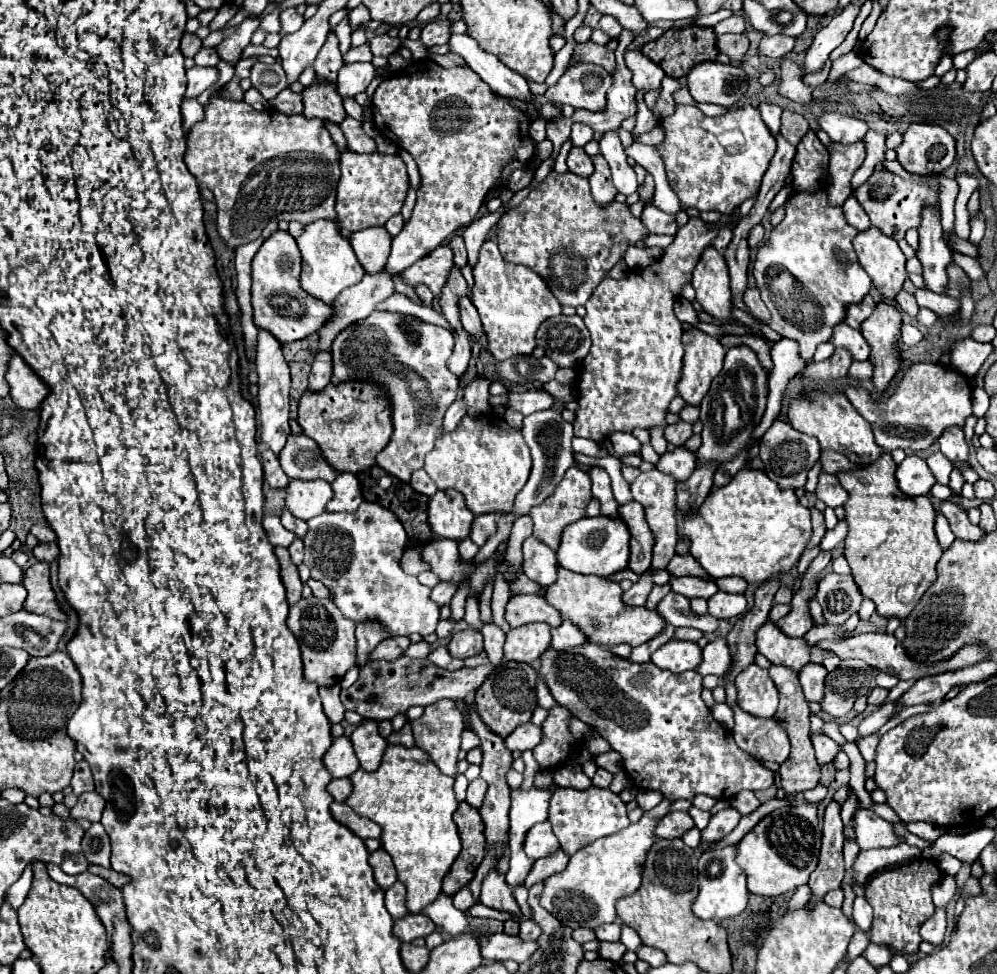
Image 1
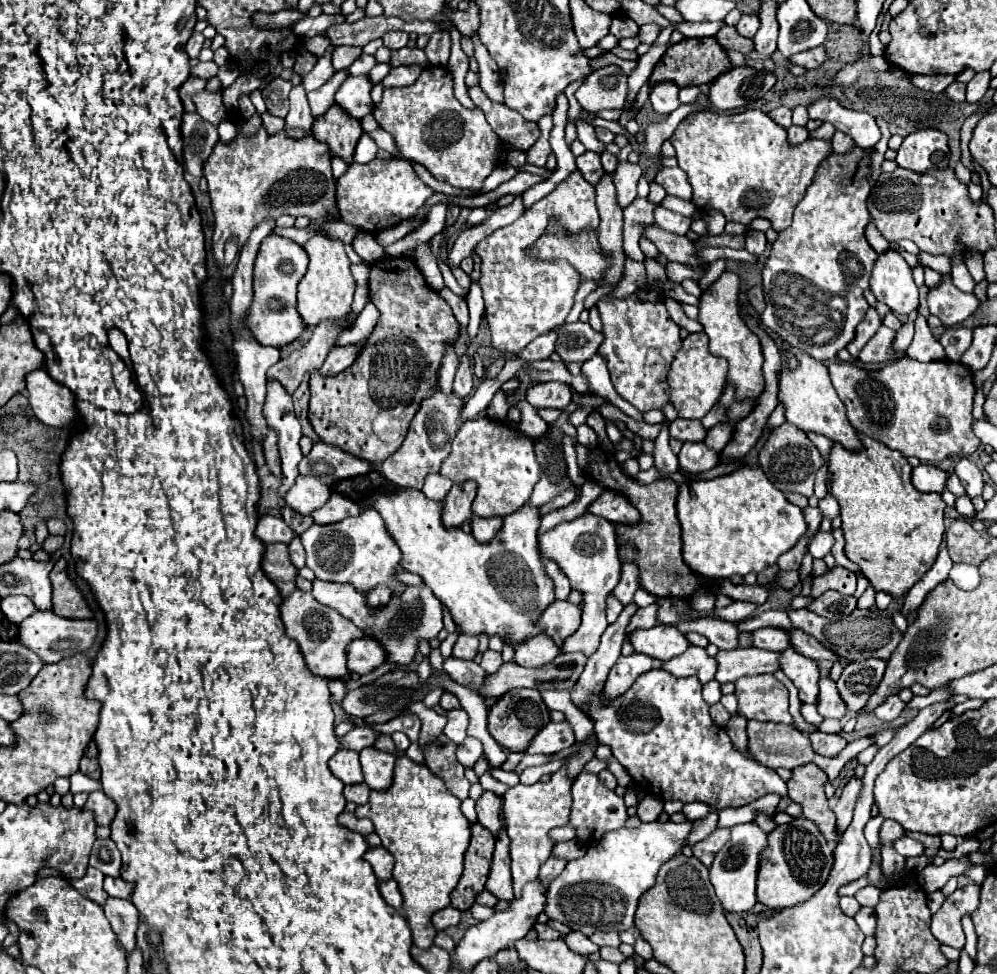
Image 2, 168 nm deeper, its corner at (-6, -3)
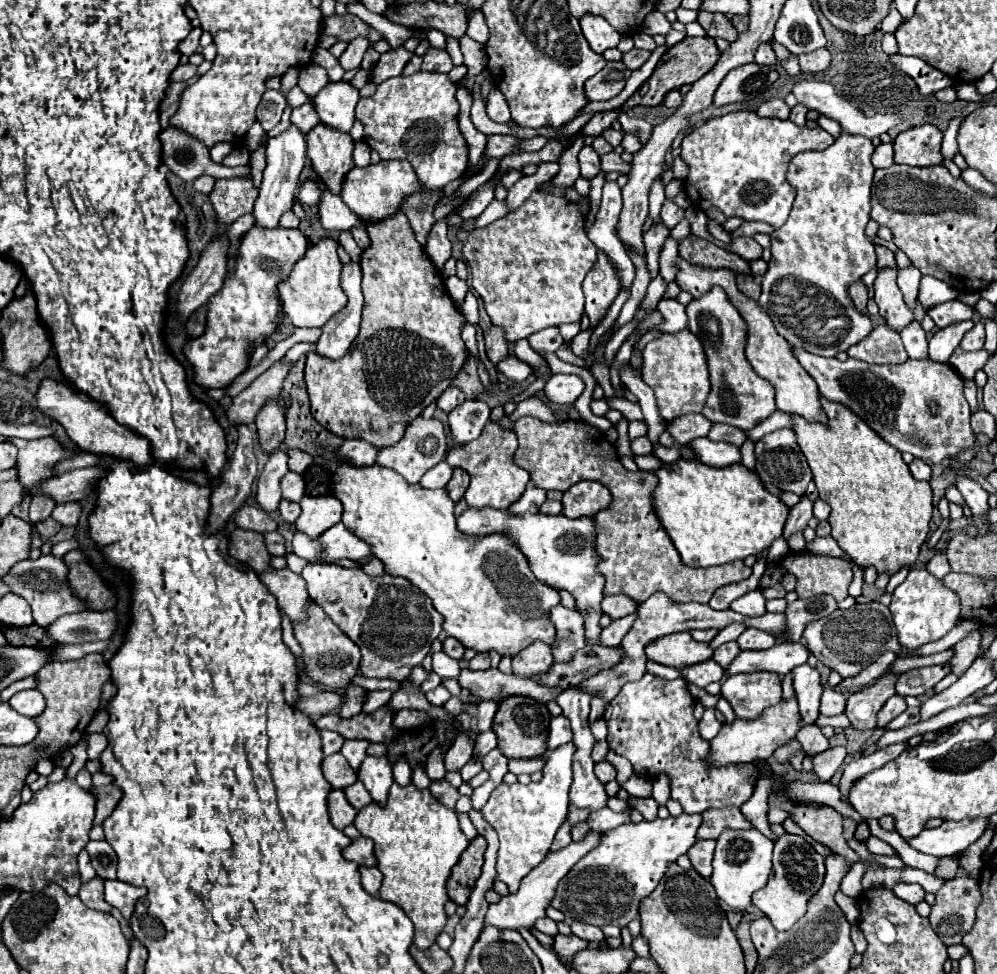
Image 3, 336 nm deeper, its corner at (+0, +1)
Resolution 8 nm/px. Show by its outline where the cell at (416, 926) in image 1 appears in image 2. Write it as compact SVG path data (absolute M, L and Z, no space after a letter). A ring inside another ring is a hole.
M447 906L447 908L439 910L437 914L433 914L431 922L435 924L435 928L437 928L437 930L445 930L447 926L453 926L453 924L457 924L457 922L459 922L459 912L457 912L455 908Z

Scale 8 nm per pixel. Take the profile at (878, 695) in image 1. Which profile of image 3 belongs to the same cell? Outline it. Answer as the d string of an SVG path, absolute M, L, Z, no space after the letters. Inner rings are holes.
M891 696L887 702L885 702L885 706L881 708L881 712L879 712L879 728L885 728L895 716L899 716L903 710L907 708L907 704L905 704L905 698L901 698L901 696Z

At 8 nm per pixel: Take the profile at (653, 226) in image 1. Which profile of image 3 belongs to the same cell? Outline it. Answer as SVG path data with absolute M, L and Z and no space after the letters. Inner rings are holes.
M665 200L663 202L663 208L661 208L661 220L665 222L665 226L667 228L673 228L681 218L683 218L683 210L675 202Z

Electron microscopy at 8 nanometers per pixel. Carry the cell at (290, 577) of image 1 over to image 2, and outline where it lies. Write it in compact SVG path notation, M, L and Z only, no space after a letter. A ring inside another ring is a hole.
M269 544L267 552L263 556L263 570L273 580L273 584L279 588L281 596L287 598L295 592L297 584L297 568L289 560L289 548L287 544Z

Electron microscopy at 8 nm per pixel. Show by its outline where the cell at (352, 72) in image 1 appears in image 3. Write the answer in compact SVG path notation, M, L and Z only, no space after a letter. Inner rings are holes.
M333 82L319 90L313 98L313 106L319 114L321 124L349 132L355 122L355 106L359 102L359 90L349 82Z

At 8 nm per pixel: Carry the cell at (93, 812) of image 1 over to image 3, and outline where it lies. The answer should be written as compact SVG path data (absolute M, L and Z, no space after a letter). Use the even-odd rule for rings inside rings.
M107 784L107 786L95 788L95 796L97 796L97 812L95 812L93 824L103 824L103 820L115 810L123 794L121 794L121 788L117 788L115 784Z

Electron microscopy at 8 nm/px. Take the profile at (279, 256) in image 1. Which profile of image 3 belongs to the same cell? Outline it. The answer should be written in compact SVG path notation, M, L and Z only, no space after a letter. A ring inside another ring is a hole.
M251 228L241 236L235 256L235 268L227 270L223 288L207 302L207 330L203 336L189 340L183 348L193 366L193 382L203 388L227 388L243 370L249 354L261 344L283 318L277 284L285 280L297 260L307 250L307 238L301 230L285 228Z

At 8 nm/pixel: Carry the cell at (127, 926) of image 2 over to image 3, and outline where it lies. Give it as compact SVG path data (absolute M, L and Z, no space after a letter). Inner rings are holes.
M95 876L93 880L85 882L79 890L79 898L85 902L85 906L95 908L95 910L103 910L103 912L111 912L111 906L107 906L103 902L103 878Z

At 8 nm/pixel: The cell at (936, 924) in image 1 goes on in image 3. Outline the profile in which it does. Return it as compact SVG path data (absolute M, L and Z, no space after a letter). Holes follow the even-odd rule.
M971 876L955 878L943 884L935 894L935 904L929 914L933 932L943 944L961 944L961 938L971 930L975 922L975 910L981 904L979 880Z

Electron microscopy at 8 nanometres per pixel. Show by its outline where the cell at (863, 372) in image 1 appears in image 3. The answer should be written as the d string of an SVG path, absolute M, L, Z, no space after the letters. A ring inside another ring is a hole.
M915 266L897 268L897 286L903 292L905 302L909 304L909 308L915 308L915 304L917 304L917 290L919 290L921 276L923 274Z

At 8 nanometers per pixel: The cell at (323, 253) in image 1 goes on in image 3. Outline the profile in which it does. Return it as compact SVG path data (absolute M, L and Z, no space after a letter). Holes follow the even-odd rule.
M323 238L317 244L309 246L305 256L293 266L291 274L279 282L279 298L285 316L297 328L321 328L333 314L337 314L345 306L345 294L339 286L341 276L341 260L337 256L337 242L331 238Z

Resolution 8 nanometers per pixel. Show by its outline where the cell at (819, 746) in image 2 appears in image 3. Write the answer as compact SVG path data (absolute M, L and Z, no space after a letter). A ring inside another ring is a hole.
M801 726L801 730L797 732L795 738L809 756L811 754L821 754L829 748L829 740L821 734L819 726Z

